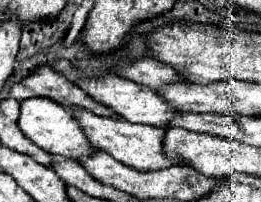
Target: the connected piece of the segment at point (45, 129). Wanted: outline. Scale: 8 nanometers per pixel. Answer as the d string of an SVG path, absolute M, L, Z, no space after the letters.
M32 97L20 103L20 119L18 119L20 131L34 141L38 147L46 149L48 153L56 153L68 159L82 159L88 157L96 151L96 147L90 145L88 137L84 137L84 131L80 129L80 125L76 125L76 119L72 117L72 113L68 113L62 105L44 99L44 97Z

